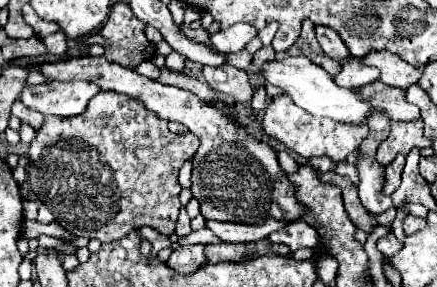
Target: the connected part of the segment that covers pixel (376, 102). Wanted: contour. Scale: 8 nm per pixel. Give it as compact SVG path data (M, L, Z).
M373 81L369 85L357 87L355 93L369 105L373 113L385 113L393 121L411 121L419 117L419 107L405 99L405 91Z

